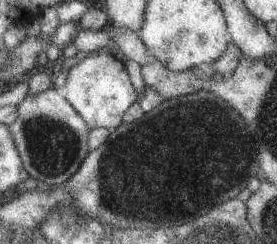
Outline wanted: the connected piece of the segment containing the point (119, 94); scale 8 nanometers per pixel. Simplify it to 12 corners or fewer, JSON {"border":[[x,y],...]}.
{"border":[[98,50],[61,94],[91,129],[114,130],[139,99],[124,65]]}

